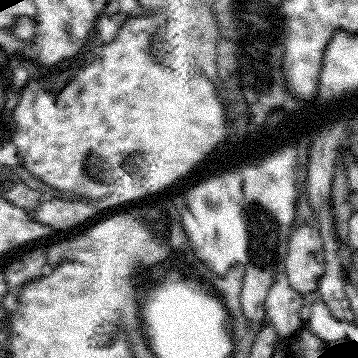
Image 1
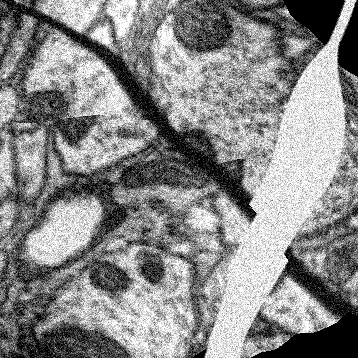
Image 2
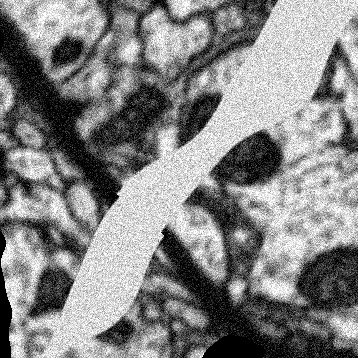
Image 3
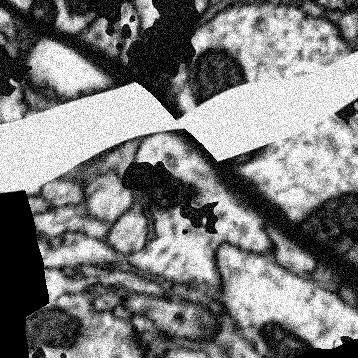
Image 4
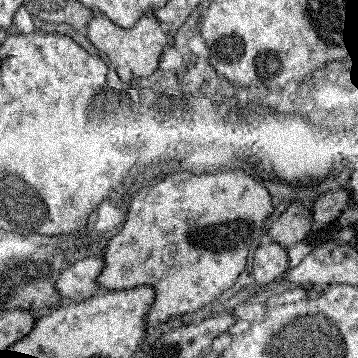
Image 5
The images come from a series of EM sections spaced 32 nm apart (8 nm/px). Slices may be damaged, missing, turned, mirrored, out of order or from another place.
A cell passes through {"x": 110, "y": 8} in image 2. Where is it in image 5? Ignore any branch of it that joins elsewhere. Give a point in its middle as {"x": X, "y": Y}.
{"x": 79, "y": 281}

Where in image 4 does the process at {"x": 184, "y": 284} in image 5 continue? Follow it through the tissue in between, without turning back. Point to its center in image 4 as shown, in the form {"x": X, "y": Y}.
{"x": 207, "y": 190}

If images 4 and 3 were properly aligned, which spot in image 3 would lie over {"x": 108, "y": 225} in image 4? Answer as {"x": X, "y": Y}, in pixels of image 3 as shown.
{"x": 71, "y": 188}

